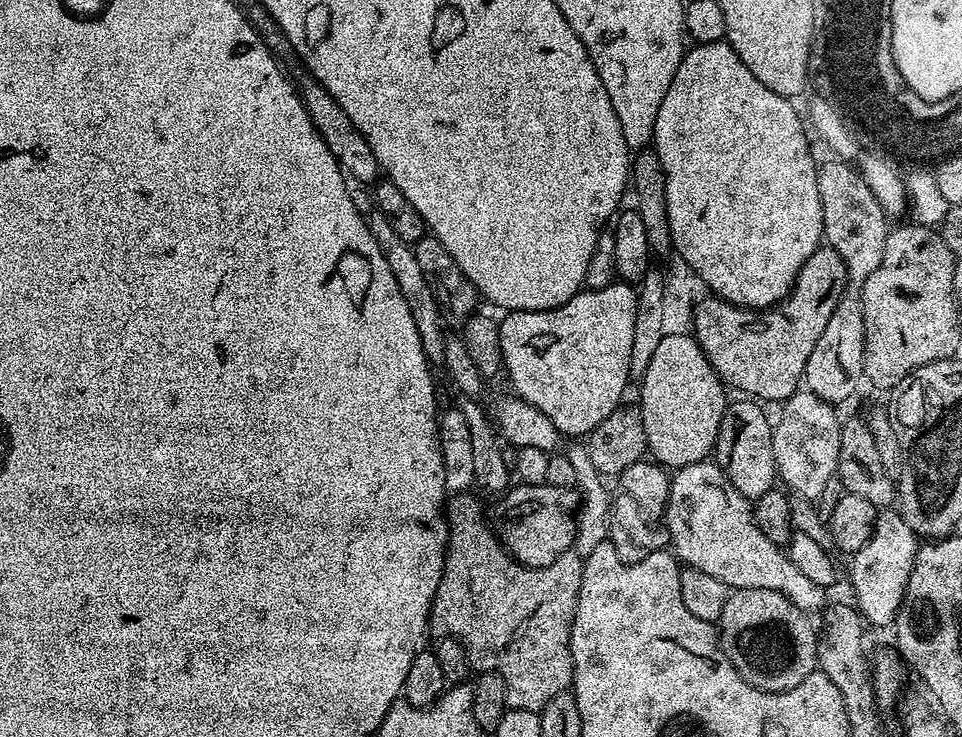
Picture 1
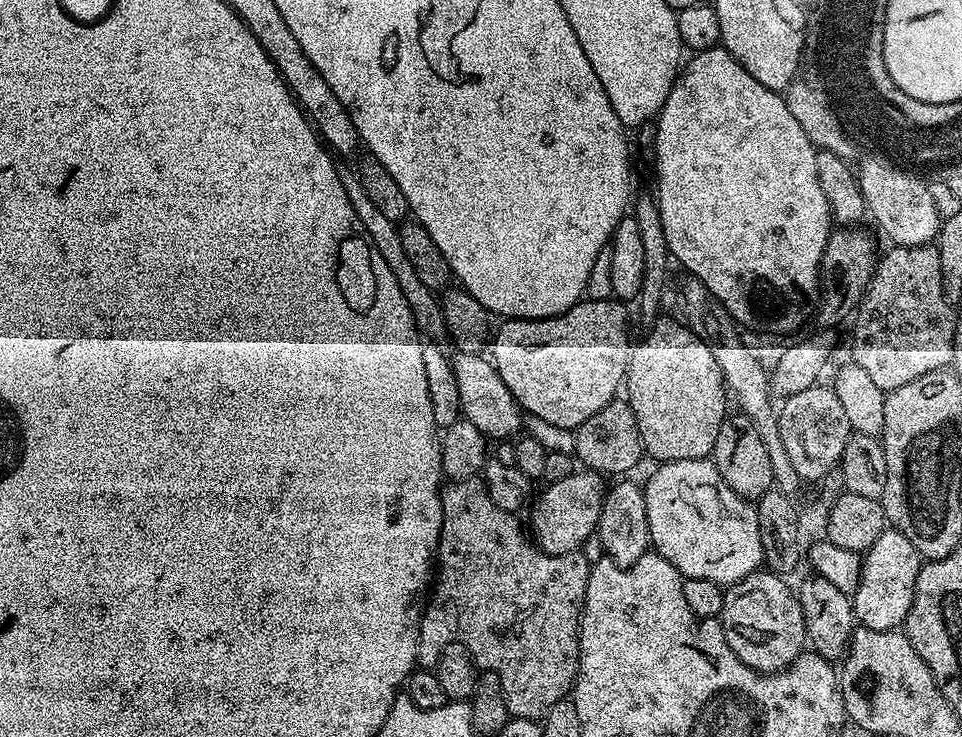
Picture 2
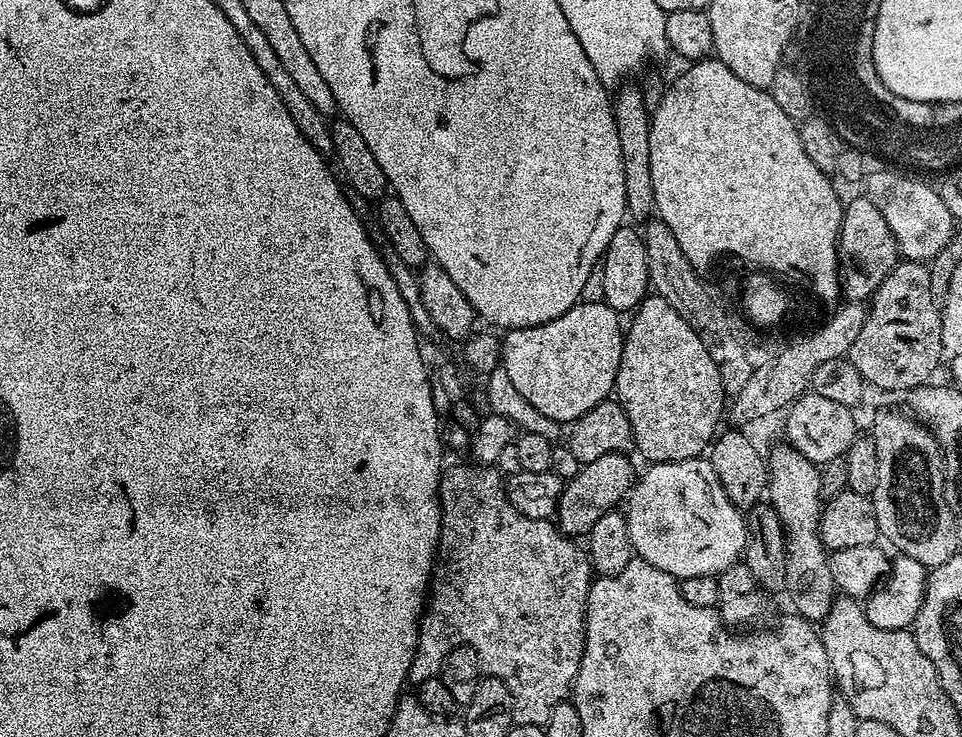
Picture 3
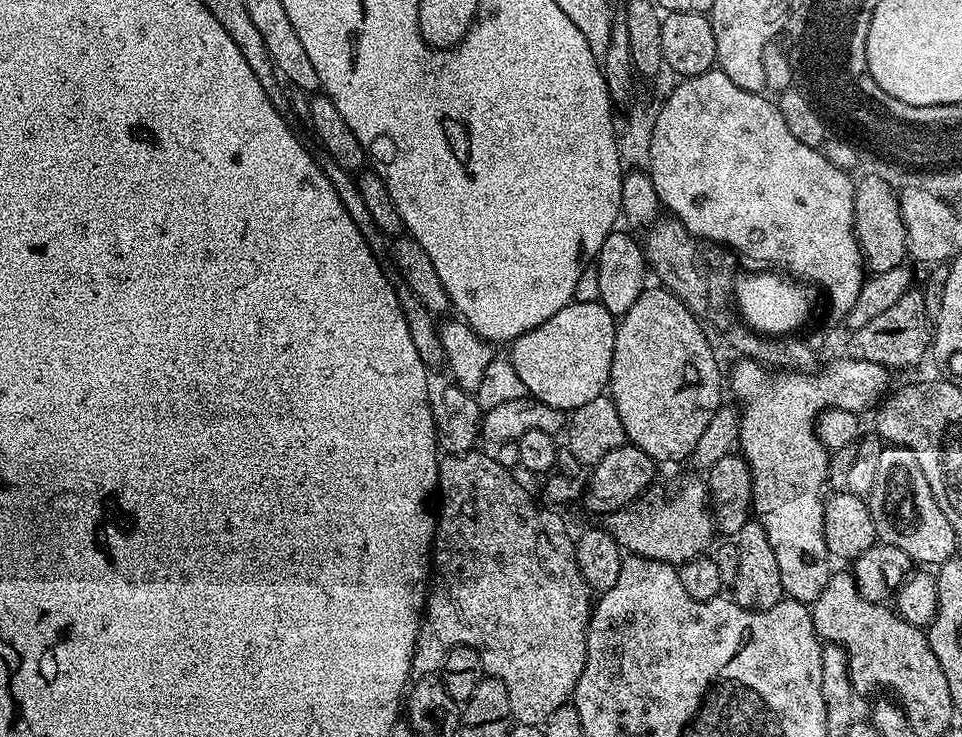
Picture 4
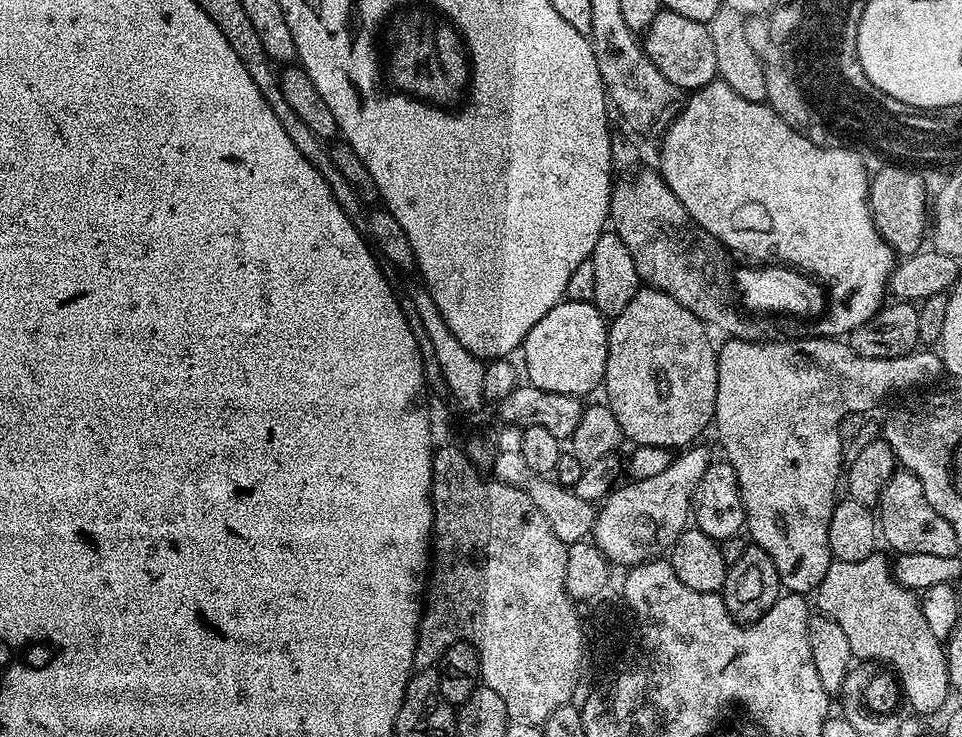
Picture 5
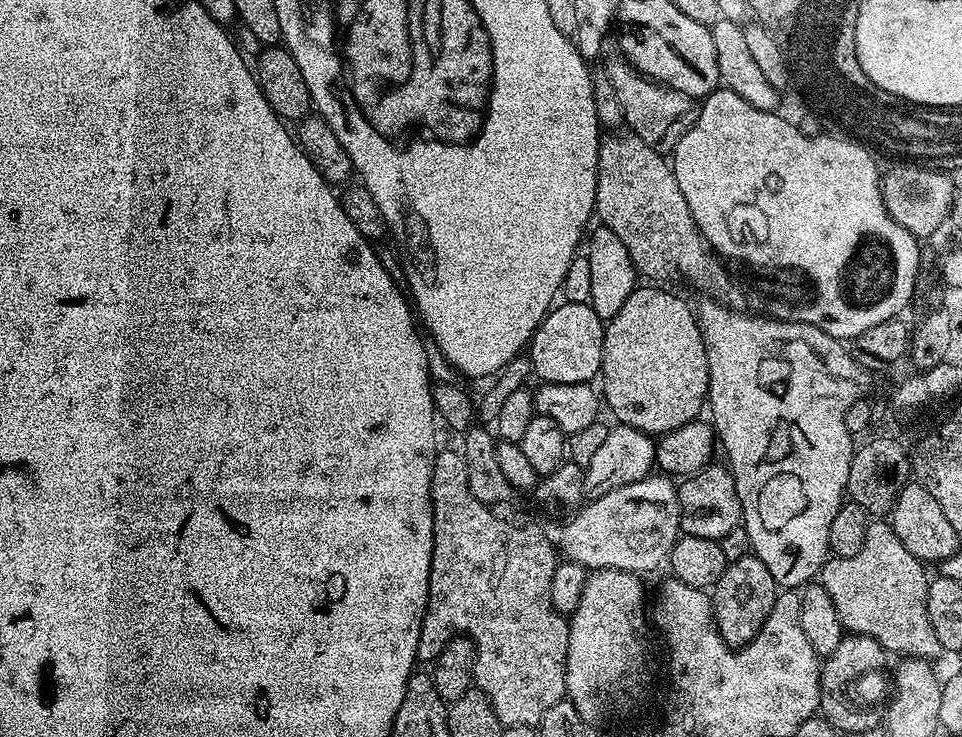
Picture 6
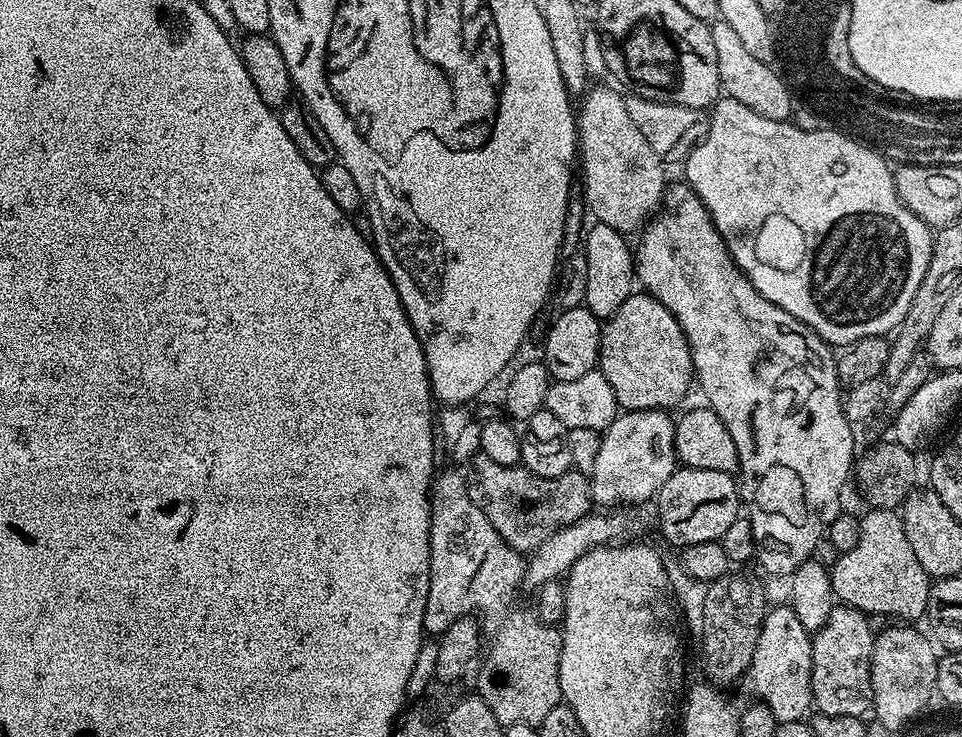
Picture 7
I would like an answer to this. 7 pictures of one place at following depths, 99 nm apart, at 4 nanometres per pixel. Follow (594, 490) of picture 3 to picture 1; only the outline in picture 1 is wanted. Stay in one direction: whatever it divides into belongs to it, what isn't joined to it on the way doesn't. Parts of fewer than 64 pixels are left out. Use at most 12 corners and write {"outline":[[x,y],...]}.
{"outline":[[517,483],[490,523],[527,568],[573,551],[576,488]]}

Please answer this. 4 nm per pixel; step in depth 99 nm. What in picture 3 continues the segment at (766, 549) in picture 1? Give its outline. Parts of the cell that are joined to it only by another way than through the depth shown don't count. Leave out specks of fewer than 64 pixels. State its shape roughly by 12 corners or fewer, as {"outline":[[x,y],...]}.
{"outline":[[704,456],[648,466],[624,515],[675,577],[743,555],[745,515]]}

